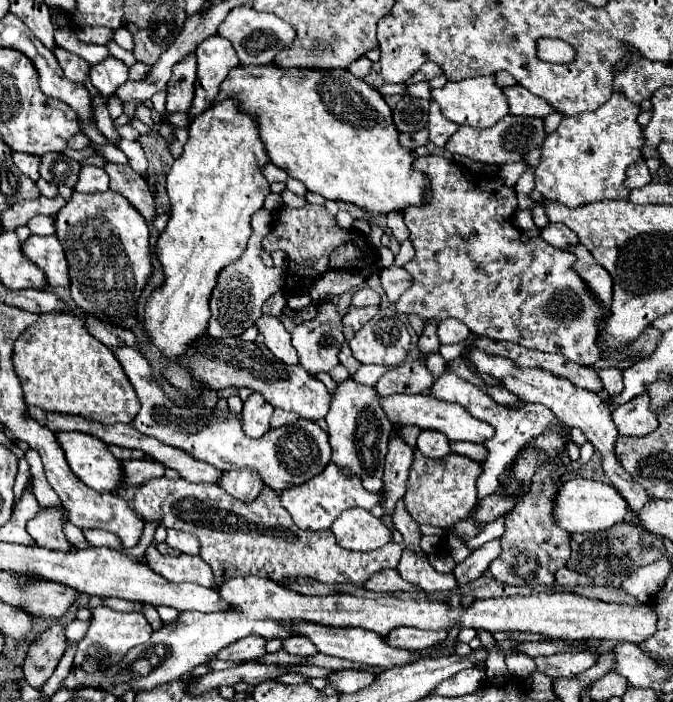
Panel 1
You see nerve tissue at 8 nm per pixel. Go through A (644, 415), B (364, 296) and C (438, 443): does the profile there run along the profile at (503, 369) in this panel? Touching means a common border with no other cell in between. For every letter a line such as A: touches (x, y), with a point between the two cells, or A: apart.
A: touches (614, 423)
B: apart
C: apart

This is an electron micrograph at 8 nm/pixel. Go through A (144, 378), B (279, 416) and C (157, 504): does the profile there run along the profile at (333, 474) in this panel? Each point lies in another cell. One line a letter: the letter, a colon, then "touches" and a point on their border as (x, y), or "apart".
A: touches (306, 480)
B: apart
C: touches (293, 519)

